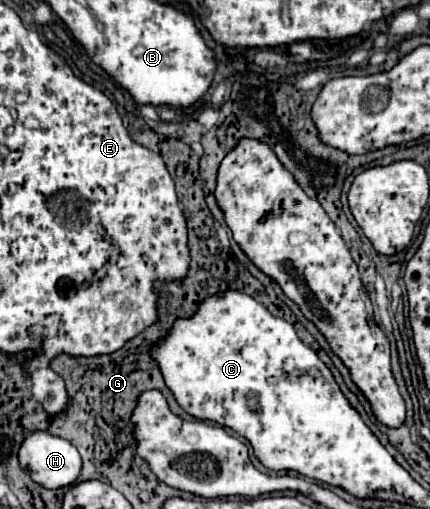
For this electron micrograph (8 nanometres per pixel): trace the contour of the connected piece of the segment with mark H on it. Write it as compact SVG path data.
M35 431L29 437L25 437L21 447L19 447L17 457L19 457L21 469L29 471L31 479L35 483L47 487L47 489L59 489L59 487L71 485L79 477L79 471L81 471L79 451L67 439L55 437L55 435L47 433L47 431Z

